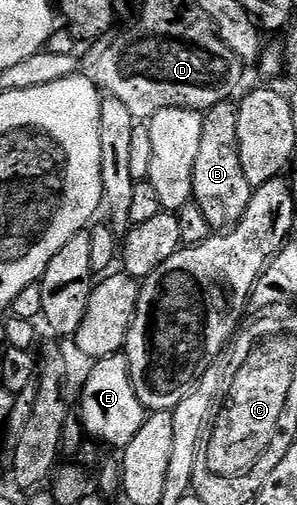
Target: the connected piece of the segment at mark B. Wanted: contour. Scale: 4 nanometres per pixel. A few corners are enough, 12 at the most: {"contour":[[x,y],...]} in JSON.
{"contour":[[236,107],[203,111],[192,196],[216,232],[254,189],[238,156]]}

